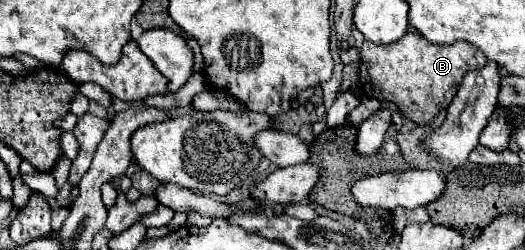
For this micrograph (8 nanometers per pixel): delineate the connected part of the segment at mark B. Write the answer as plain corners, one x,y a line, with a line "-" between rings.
408,32
400,40
388,46
364,42
360,48
360,86
364,94
394,102
404,118
426,126
442,108
448,108
466,72
478,70
486,64
484,52
472,48
468,42
458,40
456,44
436,46
424,40
416,32

